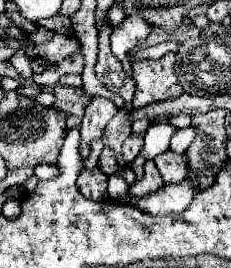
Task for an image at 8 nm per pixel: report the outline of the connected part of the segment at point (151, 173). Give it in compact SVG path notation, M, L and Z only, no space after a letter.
M153 160L146 161L143 169L144 176L142 179L136 181L136 185L130 187L130 195L126 199L120 199L120 203L130 203L132 197L143 197L147 194L154 193L154 191L157 191L165 184Z

